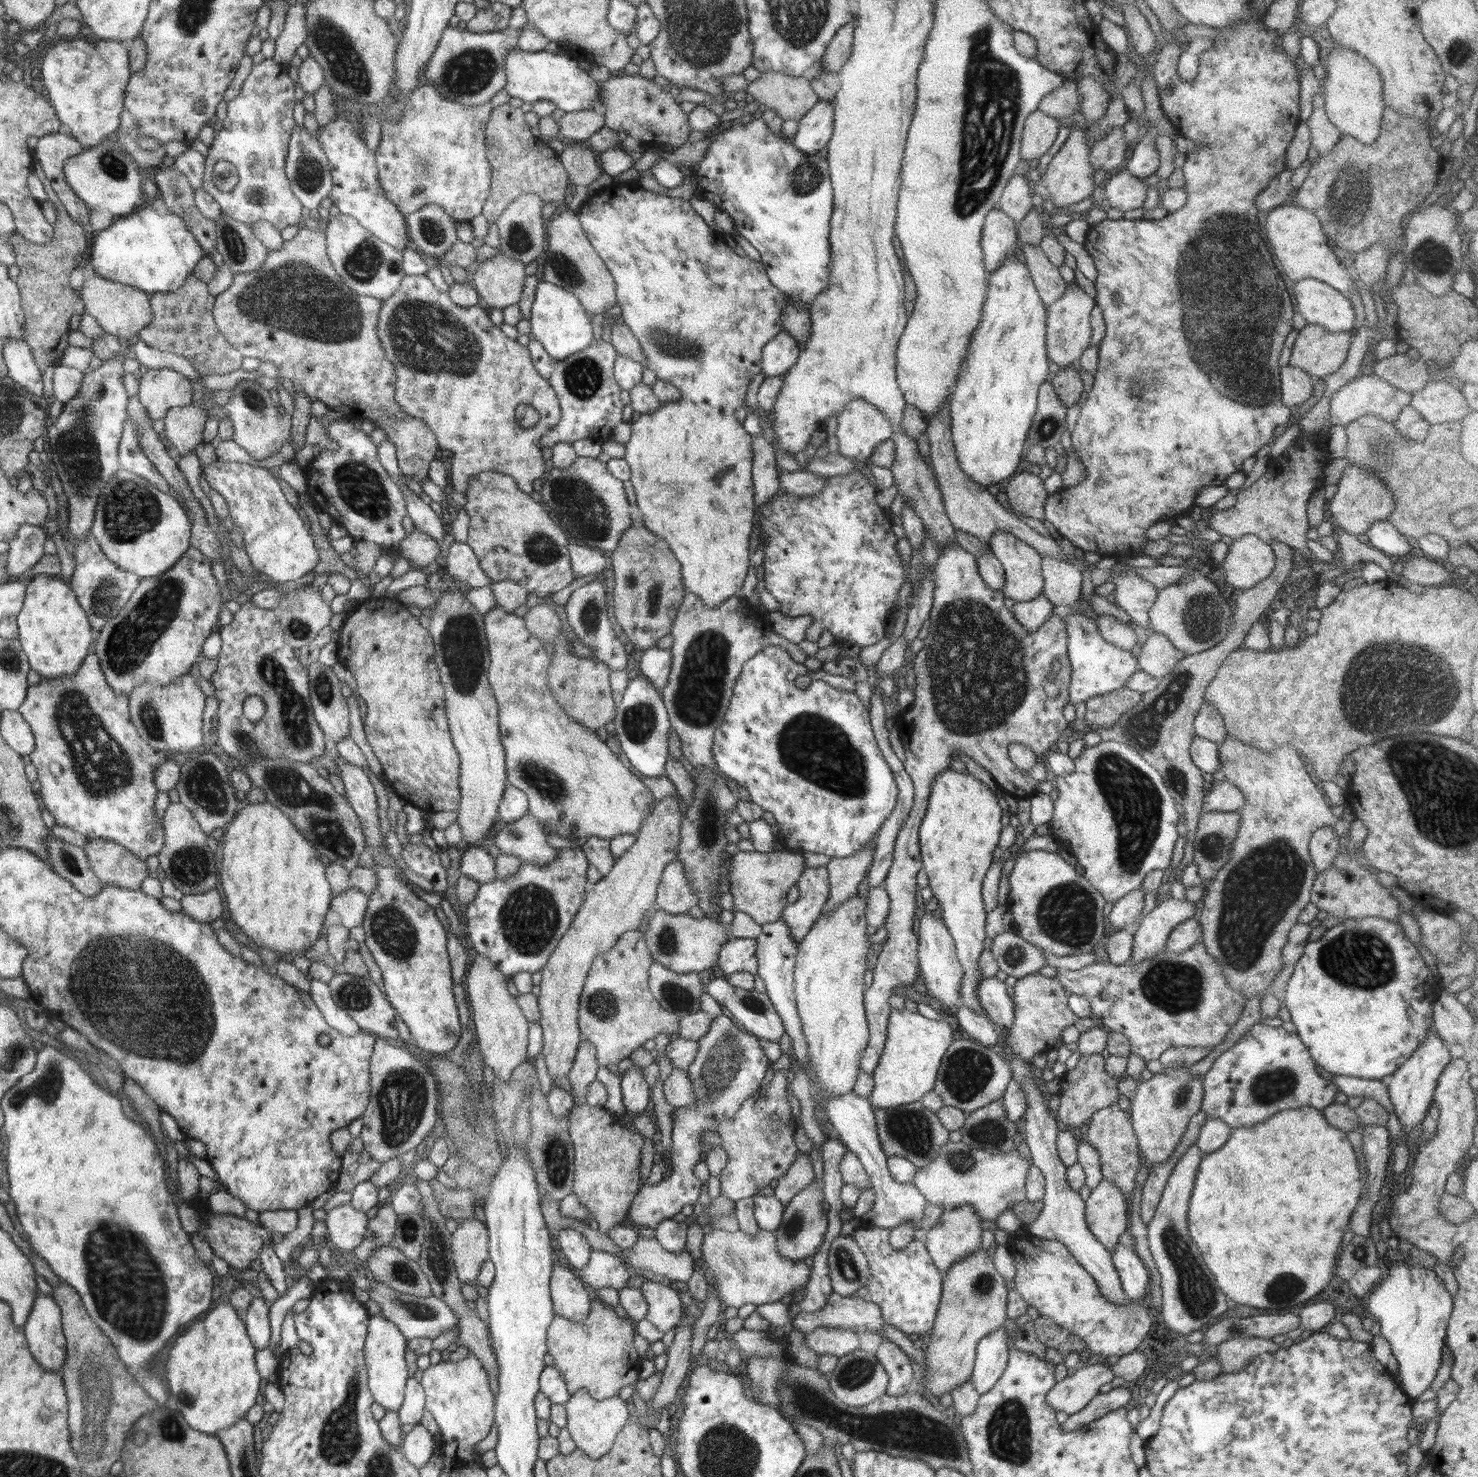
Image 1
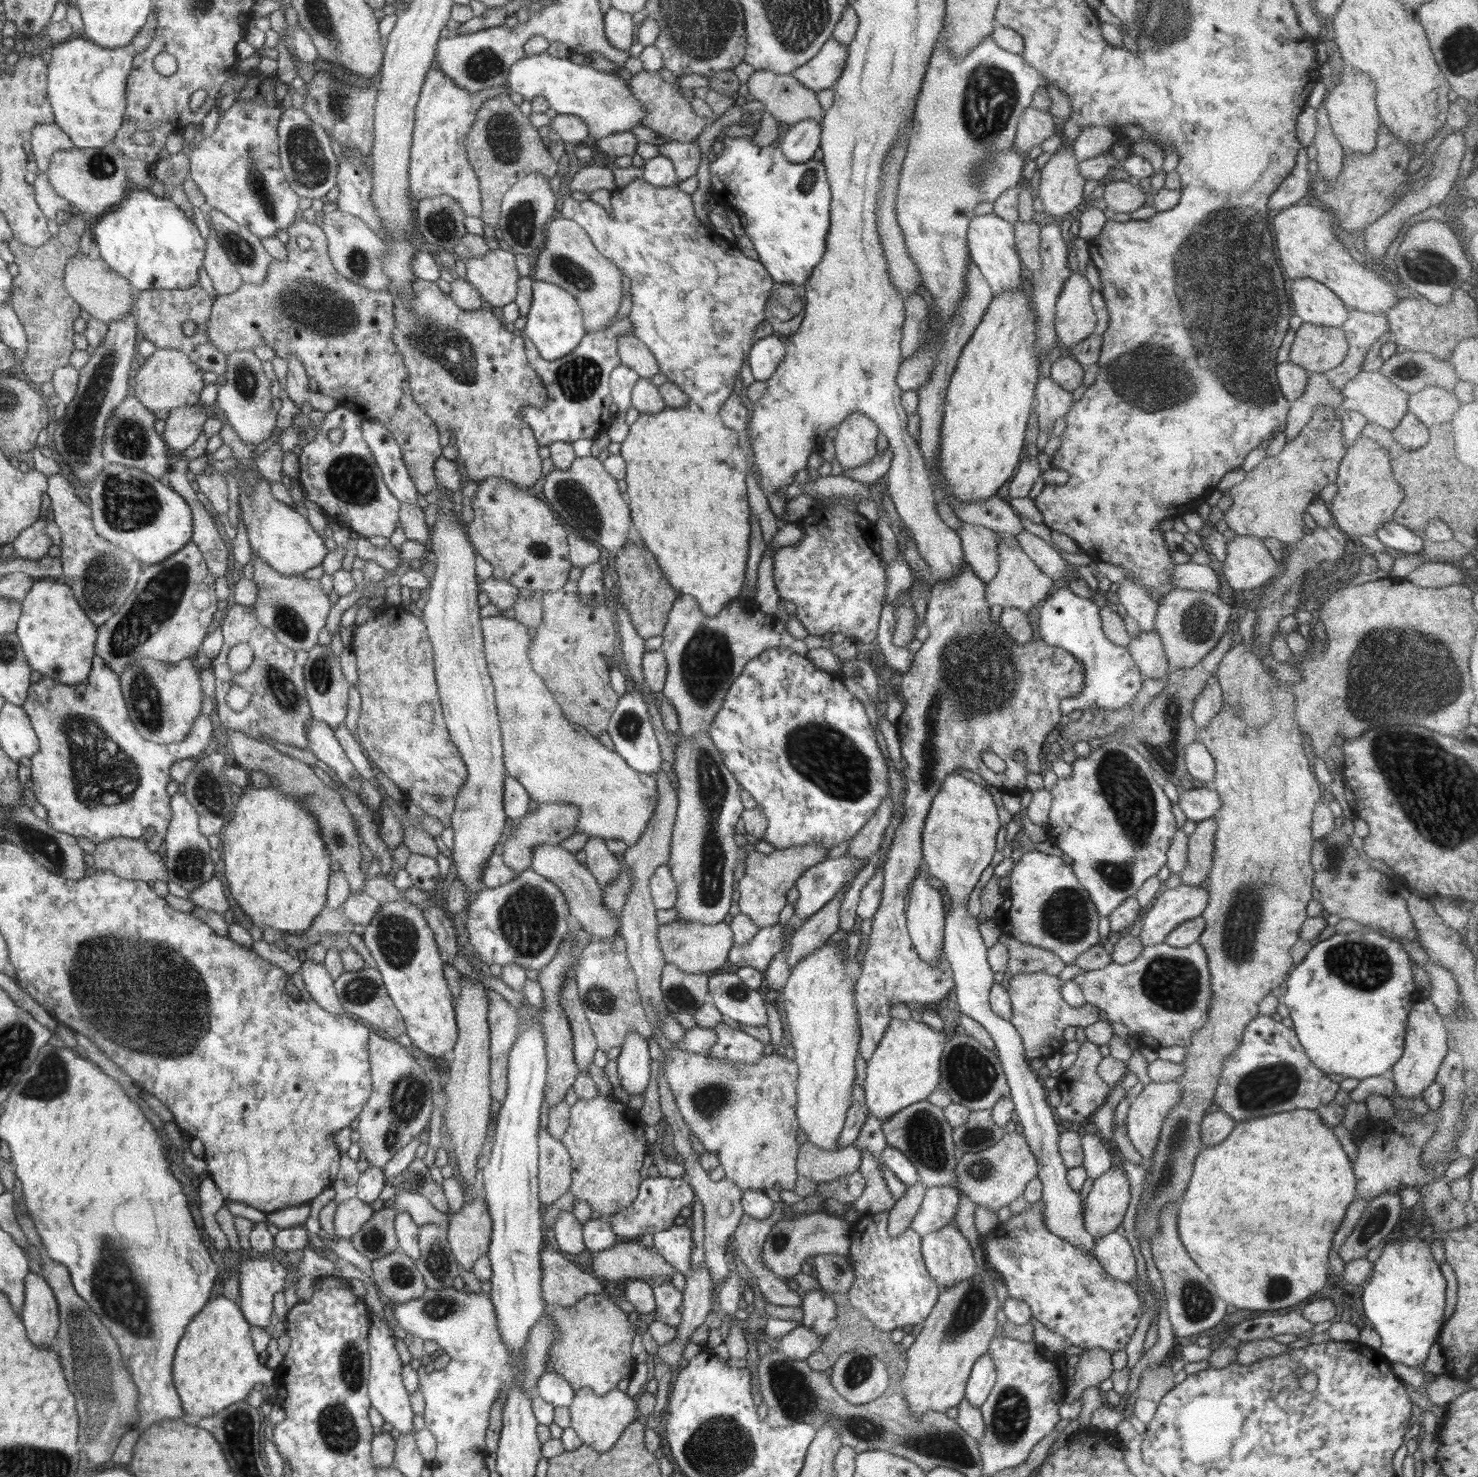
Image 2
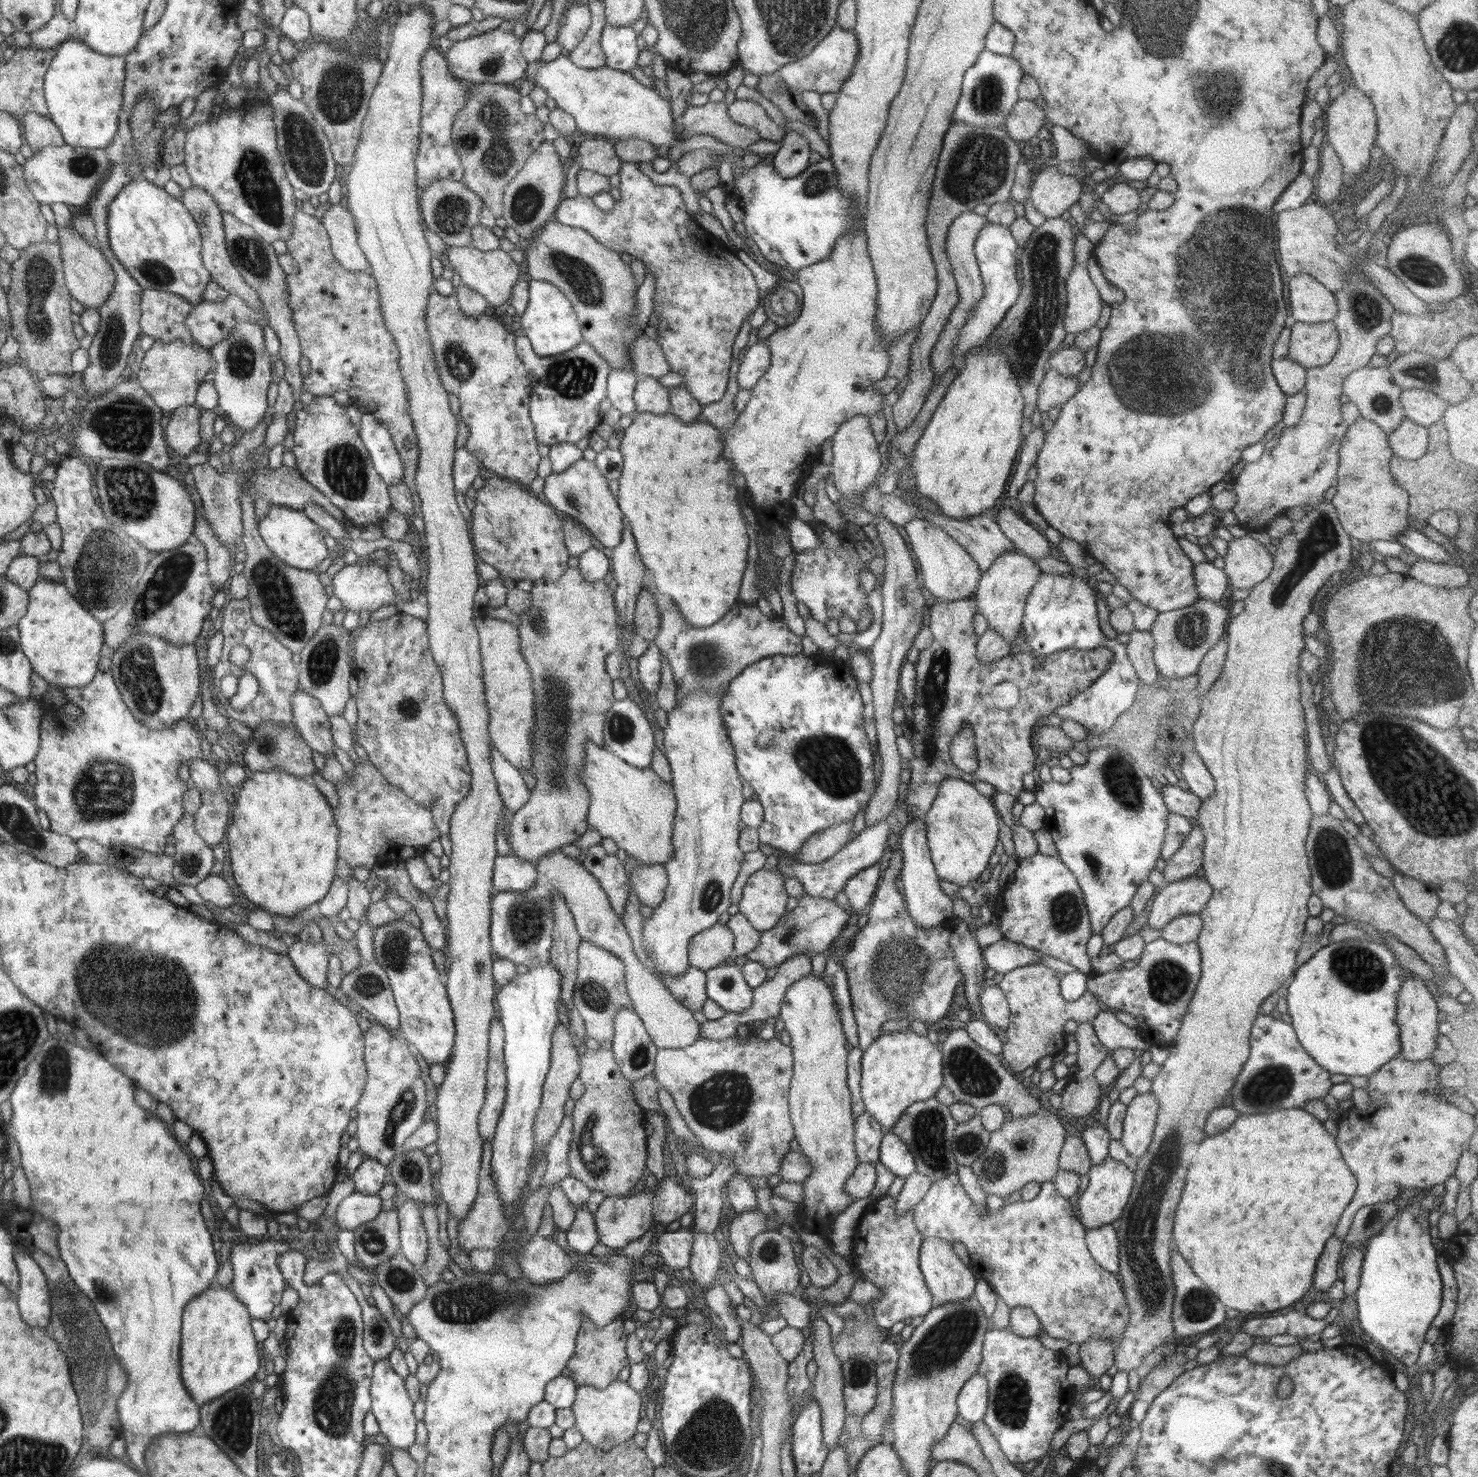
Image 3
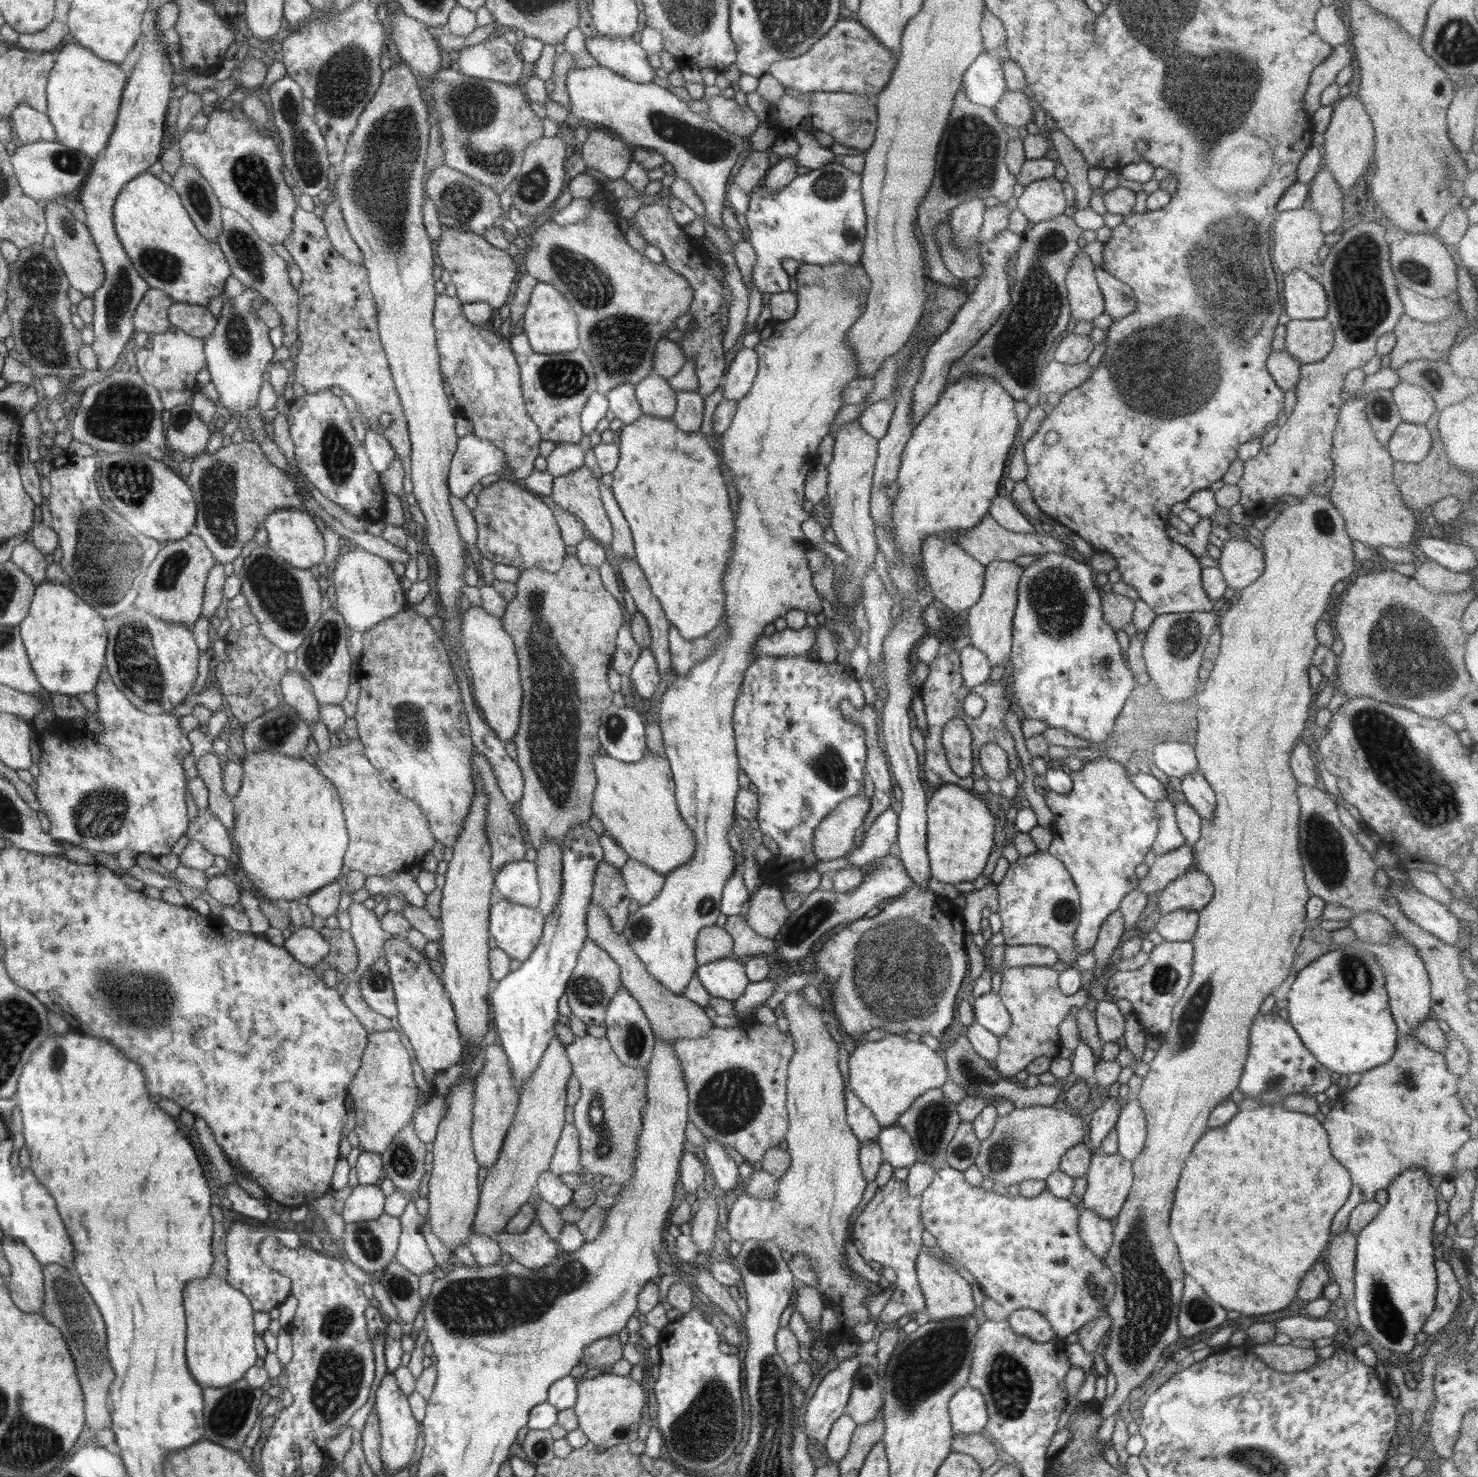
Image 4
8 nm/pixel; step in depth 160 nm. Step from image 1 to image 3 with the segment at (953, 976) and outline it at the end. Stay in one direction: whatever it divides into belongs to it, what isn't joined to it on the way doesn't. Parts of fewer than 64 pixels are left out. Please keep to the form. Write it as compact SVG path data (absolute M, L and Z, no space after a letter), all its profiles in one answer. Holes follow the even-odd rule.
M913 818L901 831L900 851L903 854L903 863L899 877L904 886L904 900L911 919L921 928L934 928L954 918L954 911L952 899L944 894L938 882L939 876L927 843L926 827L923 819Z

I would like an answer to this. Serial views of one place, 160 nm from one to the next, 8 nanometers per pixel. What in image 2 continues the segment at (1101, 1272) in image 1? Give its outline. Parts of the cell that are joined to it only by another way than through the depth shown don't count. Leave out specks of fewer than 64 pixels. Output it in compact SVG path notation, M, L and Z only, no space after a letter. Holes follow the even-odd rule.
M958 772L946 776L942 788L932 799L922 831L921 849L927 872L944 882L946 892L950 896L951 908L945 914L943 955L953 970L957 1002L961 1012L979 1022L993 1038L994 1051L1007 1078L1014 1110L1024 1129L1024 1139L1032 1155L1036 1157L1037 1177L1043 1184L1041 1201L1045 1206L1043 1219L1046 1229L1062 1241L1079 1246L1088 1254L1094 1254L1094 1238L1084 1230L1083 1202L1079 1193L1069 1185L1066 1173L1068 1169L1058 1152L1060 1131L1054 1121L1052 1107L1046 1102L1043 1082L1037 1073L1030 1069L1021 1036L1014 1025L1000 1018L991 1009L989 992L995 980L987 959L989 948L981 937L978 918L968 912L970 893L979 883L982 872L990 865L996 851L996 835L1000 828L997 810L987 789L959 775Z

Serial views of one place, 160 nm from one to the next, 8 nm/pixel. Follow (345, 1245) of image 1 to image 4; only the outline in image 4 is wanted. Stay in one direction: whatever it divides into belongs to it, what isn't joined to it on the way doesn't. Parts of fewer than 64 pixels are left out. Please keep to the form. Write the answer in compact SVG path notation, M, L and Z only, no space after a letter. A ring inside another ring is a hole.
M358 1185L346 1198L341 1212L345 1223L376 1220L384 1214L385 1196L379 1185Z

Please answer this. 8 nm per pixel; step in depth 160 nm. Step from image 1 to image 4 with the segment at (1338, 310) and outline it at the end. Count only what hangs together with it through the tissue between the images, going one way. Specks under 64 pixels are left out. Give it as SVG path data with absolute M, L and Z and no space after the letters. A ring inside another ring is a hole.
M1294 269L1284 274L1284 285L1286 314L1292 320L1325 318L1329 302L1322 284L1306 272Z

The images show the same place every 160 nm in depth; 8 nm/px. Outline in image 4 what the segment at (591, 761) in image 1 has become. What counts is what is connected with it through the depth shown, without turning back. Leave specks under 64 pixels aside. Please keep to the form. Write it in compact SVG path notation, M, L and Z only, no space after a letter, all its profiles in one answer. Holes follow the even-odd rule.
M472 604L461 617L462 643L468 657L474 700L501 742L513 742L519 727L523 698L515 644L502 628L501 620L486 613L481 606ZM646 748L638 763L620 762L605 754L594 756L593 765L597 785L591 811L602 821L605 834L613 838L630 859L653 868L664 878L690 860L697 847L695 836L679 814L668 759Z

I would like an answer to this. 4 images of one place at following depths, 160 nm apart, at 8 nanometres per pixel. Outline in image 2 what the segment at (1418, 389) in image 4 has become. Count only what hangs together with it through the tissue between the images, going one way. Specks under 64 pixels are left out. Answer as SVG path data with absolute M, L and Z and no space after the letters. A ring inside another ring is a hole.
M1434 385L1425 386L1420 392L1409 395L1408 410L1426 426L1450 422L1458 412L1460 402L1452 392Z

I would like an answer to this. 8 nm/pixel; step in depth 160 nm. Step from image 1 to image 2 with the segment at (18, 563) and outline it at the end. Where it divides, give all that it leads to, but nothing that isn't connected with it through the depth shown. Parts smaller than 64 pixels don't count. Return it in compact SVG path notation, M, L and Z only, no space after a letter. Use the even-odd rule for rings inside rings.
M45 491L42 494L38 520L32 526L19 532L18 536L11 542L15 557L38 560L48 555L48 548L53 545L45 531L50 518L50 504L50 497Z

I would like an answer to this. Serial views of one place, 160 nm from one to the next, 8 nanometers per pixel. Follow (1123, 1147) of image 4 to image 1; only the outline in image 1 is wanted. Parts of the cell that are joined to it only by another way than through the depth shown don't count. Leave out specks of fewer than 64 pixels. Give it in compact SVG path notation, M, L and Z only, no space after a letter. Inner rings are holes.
M1174 1063L1163 1073L1153 1074L1149 1080L1143 1080L1131 1099L1134 1136L1146 1159L1153 1164L1166 1163L1182 1136L1187 1132L1190 1118L1201 1110L1204 1094L1203 1076L1193 1075L1189 1067Z

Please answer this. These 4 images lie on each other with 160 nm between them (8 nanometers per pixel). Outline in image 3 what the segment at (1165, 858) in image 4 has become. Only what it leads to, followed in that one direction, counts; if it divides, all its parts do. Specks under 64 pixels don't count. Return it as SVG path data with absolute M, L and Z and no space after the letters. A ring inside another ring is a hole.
M1196 825L1188 833L1184 839L1182 846L1172 855L1170 860L1166 860L1166 867L1162 874L1164 875L1164 885L1173 883L1174 881L1188 879L1194 876L1201 875L1203 865L1203 850L1205 838L1200 825Z

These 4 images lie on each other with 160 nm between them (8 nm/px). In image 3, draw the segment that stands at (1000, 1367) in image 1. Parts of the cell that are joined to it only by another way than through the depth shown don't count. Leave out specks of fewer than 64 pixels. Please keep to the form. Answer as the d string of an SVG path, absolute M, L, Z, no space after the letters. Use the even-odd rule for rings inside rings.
M974 1374L964 1383L957 1396L957 1409L964 1420L972 1424L983 1420L987 1411L989 1384L980 1374Z

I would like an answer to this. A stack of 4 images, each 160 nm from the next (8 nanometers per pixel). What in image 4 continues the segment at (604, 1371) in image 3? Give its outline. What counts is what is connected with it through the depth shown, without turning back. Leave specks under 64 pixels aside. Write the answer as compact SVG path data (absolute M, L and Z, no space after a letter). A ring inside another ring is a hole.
M617 1334L599 1338L584 1347L579 1363L583 1362L588 1369L603 1368L609 1373L622 1358L622 1347Z

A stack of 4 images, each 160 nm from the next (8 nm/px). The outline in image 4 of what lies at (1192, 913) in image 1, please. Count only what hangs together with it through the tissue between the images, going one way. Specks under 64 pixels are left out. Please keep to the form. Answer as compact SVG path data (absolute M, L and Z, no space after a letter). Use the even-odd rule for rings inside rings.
M1193 867L1167 884L1158 896L1158 906L1162 914L1178 909L1199 911L1212 900L1214 887L1209 876L1198 867Z

